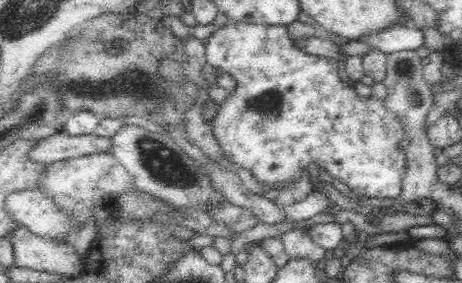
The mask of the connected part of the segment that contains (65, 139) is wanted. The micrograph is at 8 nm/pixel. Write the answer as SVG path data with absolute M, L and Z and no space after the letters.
M64 132L50 135L38 140L27 157L38 163L51 164L73 157L92 155L95 153L111 153L112 139L96 135L70 136Z

